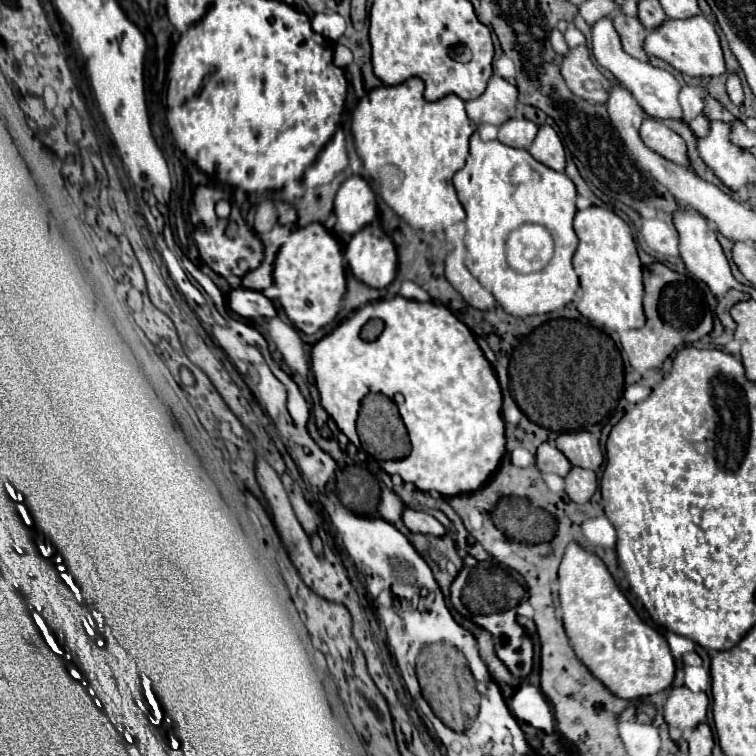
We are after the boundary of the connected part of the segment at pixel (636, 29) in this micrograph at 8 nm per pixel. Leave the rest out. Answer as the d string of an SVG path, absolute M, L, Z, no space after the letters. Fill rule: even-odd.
M613 13L613 23L615 23L615 29L621 37L621 43L623 43L623 49L639 59L639 61L649 61L649 55L645 53L645 33L647 29L641 25L641 21L637 17L625 17L623 13Z

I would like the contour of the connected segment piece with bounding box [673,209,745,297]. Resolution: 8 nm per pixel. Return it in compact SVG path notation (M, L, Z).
M685 209L683 213L677 213L675 215L675 227L679 231L679 251L681 251L681 259L687 267L687 271L691 275L695 275L697 279L701 279L703 283L709 285L709 289L717 295L717 297L723 297L729 289L739 289L739 291L745 291L745 287L733 277L731 273L731 263L727 259L727 255L723 253L723 247L721 243L717 241L717 235L715 231L711 229L711 225L701 217L697 215L693 209Z

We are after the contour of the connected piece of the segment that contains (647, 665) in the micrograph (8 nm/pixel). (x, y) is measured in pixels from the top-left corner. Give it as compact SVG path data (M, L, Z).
M579 543L567 545L559 565L559 603L563 625L577 659L613 695L639 699L671 687L675 661L667 639L639 619L605 563Z

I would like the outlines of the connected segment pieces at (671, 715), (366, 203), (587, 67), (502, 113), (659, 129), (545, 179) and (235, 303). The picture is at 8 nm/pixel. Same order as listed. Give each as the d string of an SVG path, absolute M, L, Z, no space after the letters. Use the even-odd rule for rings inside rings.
M675 687L665 703L665 721L669 727L693 729L705 721L709 707L709 697L701 693L693 693L687 687Z
M349 177L335 197L335 215L337 215L337 233L353 235L357 229L363 229L377 215L375 193L363 177Z
M587 45L571 49L561 65L561 75L573 93L581 95L585 101L603 105L609 99L609 89L613 83L593 65Z
M493 75L487 83L487 89L481 97L467 101L467 115L479 127L485 123L503 125L505 121L515 117L517 107L517 87L505 81L503 77Z
M645 119L641 125L641 139L643 143L659 153L661 157L681 165L681 167L691 167L691 159L687 153L687 143L679 133L669 129L657 119Z
M475 131L467 163L453 175L453 185L467 213L467 267L483 287L493 293L497 303L515 317L551 313L565 307L579 289L577 273L571 265L571 257L577 249L577 235L573 229L577 191L573 181L565 173L541 165L527 149L515 149L497 139L483 143ZM523 223L543 225L555 239L551 263L543 271L529 275L513 271L505 259L505 241L509 233Z
M235 289L229 295L231 309L245 317L245 319L257 319L257 317L275 317L275 305L271 299L267 299L263 293L257 293L253 289Z

